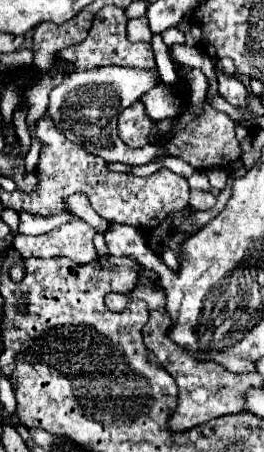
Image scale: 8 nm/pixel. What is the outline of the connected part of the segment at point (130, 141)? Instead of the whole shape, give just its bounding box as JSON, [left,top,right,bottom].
[119,101,155,147]

